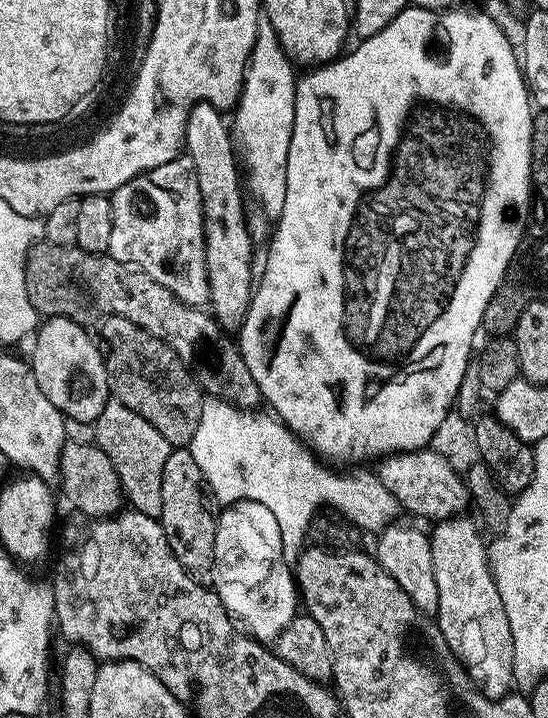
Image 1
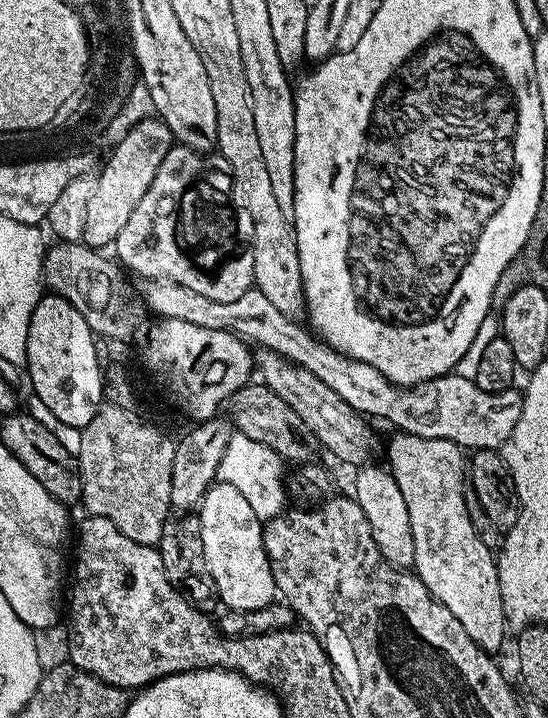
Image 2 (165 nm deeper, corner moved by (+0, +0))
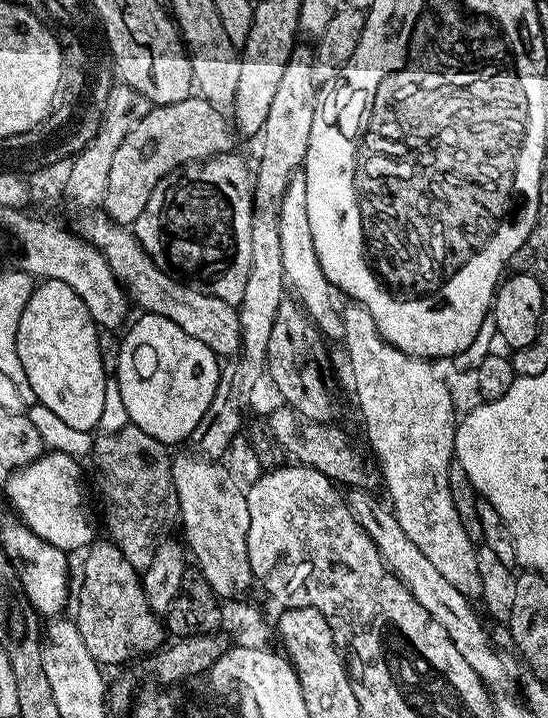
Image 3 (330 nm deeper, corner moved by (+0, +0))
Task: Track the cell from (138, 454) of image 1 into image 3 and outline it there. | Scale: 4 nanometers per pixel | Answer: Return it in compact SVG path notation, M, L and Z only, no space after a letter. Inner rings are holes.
M127 426L114 433L103 433L95 437L90 453L92 468L96 471L96 488L104 499L104 520L108 523L107 535L111 543L120 547L124 560L130 562L136 571L143 574L154 559L161 540L169 535L168 532L168 503L174 500L172 487L173 457L168 456L169 449L160 444L150 434Z

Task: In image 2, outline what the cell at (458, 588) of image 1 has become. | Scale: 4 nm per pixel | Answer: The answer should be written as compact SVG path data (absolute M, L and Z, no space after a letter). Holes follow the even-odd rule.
M397 431L396 437L388 444L387 467L392 473L394 482L398 482L398 490L402 490L402 499L406 501L406 511L410 513L410 534L414 536L414 574L430 590L430 594L462 626L466 626L466 634L474 638L479 648L489 654L499 653L502 642L506 639L506 617L502 606L502 590L496 569L497 557L493 549L482 542L478 530L474 530L474 522L470 522L468 511L464 505L466 491L466 452L454 442L442 438L418 438L409 432Z

